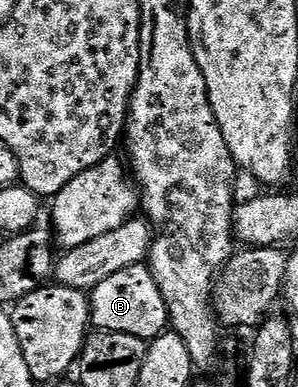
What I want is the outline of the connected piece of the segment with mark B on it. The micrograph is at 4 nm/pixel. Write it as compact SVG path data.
M147 264L126 267L126 271L118 271L118 275L110 275L90 293L90 321L97 330L118 331L126 335L138 335L143 341L151 342L153 337L160 336L169 328L166 299L162 299L162 291L158 291L158 283L154 283L154 275Z

